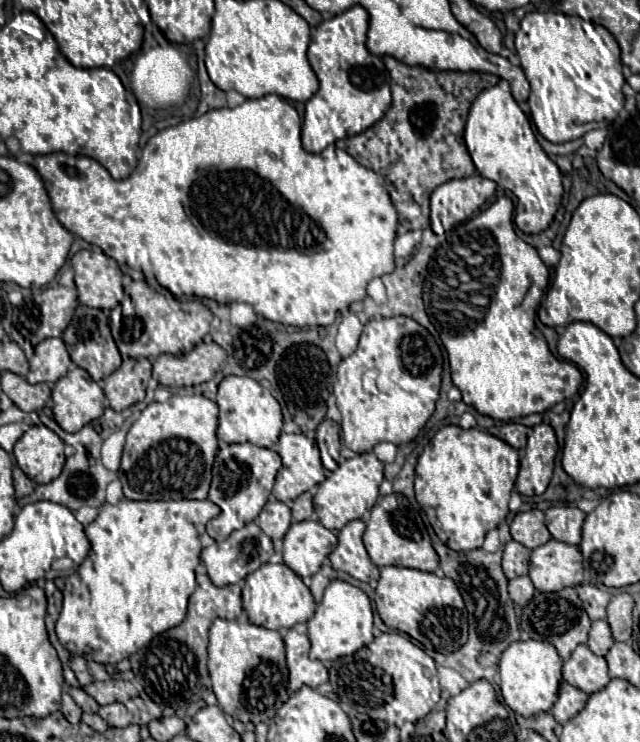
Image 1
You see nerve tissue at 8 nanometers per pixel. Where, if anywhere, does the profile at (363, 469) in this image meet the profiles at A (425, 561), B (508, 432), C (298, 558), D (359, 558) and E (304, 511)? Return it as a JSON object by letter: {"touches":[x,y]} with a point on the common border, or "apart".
{"A":{"touches":[374,505]},"B":"apart","C":{"touches":[325,526]},"D":{"touches":[349,522]},"E":{"touches":[313,505]}}

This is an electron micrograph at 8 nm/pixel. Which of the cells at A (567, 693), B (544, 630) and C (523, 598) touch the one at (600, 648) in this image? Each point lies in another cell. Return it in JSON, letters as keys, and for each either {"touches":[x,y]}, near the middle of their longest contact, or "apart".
{"A":"apart","B":{"touches":[588,633]},"C":"apart"}

